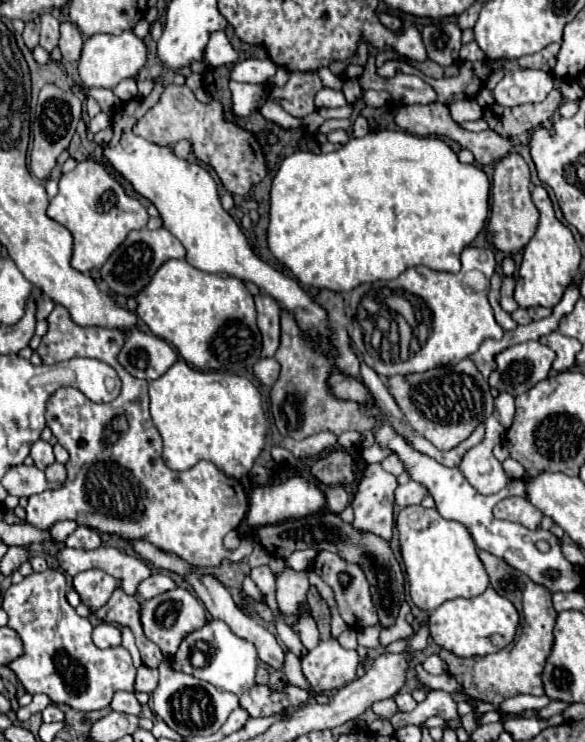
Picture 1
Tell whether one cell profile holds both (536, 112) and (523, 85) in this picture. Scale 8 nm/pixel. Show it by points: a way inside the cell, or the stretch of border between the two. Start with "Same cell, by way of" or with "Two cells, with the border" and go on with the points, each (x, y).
Two cells, with the border (496, 102), (503, 107), (518, 107), (519, 105), (538, 103), (544, 101), (547, 95), (556, 88)

